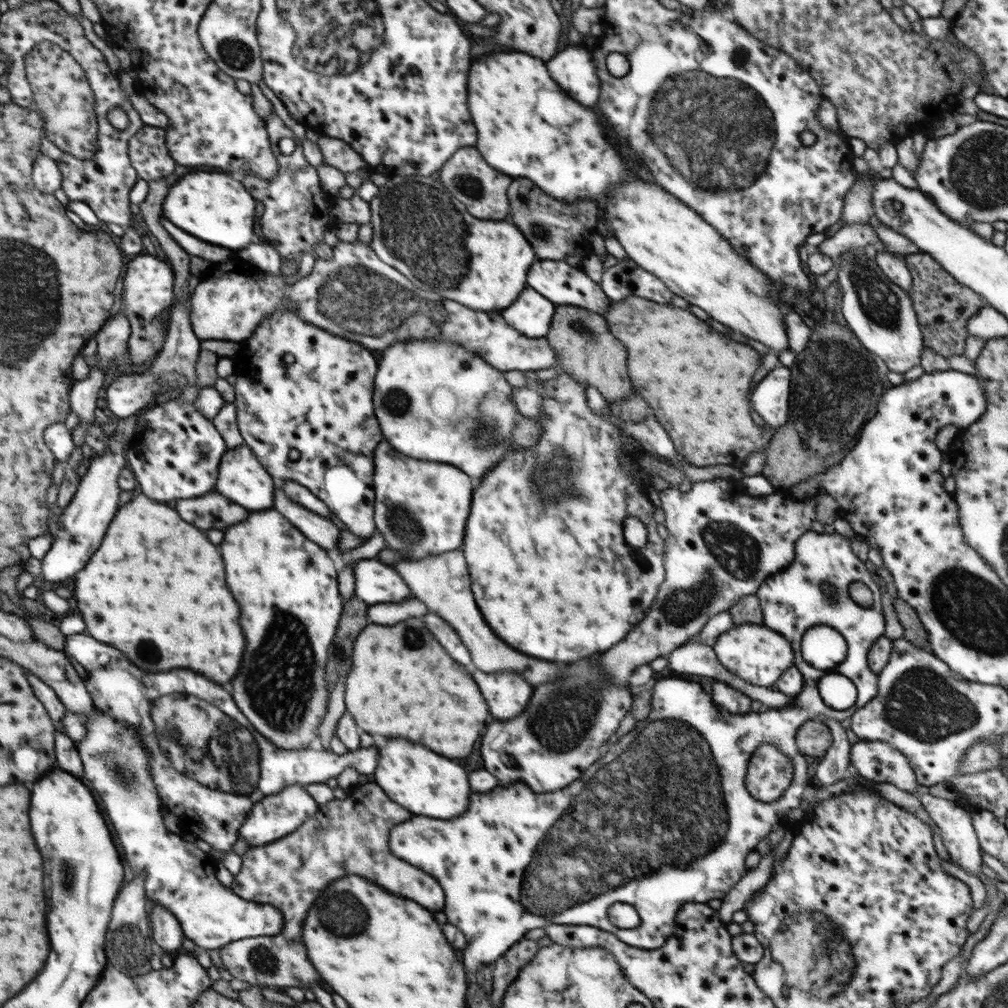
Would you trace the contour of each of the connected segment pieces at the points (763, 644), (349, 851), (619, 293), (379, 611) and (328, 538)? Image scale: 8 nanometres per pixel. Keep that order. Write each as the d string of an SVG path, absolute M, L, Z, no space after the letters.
M735 624L718 636L714 650L728 672L734 672L734 676L756 686L772 686L782 676L782 672L794 664L794 653L786 637L756 624Z
M370 780L364 785L357 784L353 786L344 800L334 799L319 805L318 810L289 835L264 846L249 847L241 857L243 863L240 872L234 875L230 891L247 902L271 905L282 913L284 926L280 934L245 938L222 948L220 958L224 963L224 968L232 974L233 978L243 980L251 986L260 988L296 986L296 988L307 990L316 984L322 984L318 972L314 970L314 965L308 959L308 951L306 951L305 942L302 941L301 930L306 920L306 914L308 914L310 906L314 904L316 896L332 880L336 880L340 876L348 876L348 874L364 876L364 878L376 882L378 886L382 886L384 890L388 890L392 894L400 894L404 898L410 898L414 903L428 908L428 911L434 912L434 914L443 911L446 897L440 882L423 870L400 860L389 849L389 830L396 824L404 822L404 820L410 820L410 812L406 808L402 808L400 804L392 802L382 792L382 788L378 786L378 783Z
M628 258L618 260L616 265L606 268L599 285L605 292L605 295L611 301L616 302L634 295L640 298L654 300L658 304L670 304L672 302L672 296L674 296L672 291L659 278L656 278L651 272L640 268L632 259Z
M414 596L405 598L400 602L369 605L367 610L367 616L370 622L386 624L386 626L392 626L396 622L402 622L402 620L406 620L410 616L420 618L420 616L428 613L426 605Z
M279 482L275 485L275 494L274 508L282 516L286 516L305 538L326 550L339 548L338 539L340 539L341 526L336 521L324 518L294 502L283 491Z

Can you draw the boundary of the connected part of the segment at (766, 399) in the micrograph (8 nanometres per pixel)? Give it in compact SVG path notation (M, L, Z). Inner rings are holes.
M776 368L756 386L752 402L756 412L764 418L764 427L776 430L789 421L788 400L791 391L791 370Z

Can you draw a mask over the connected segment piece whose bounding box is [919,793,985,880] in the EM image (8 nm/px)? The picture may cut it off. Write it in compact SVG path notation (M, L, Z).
M930 793L920 796L919 799L922 806L928 811L930 818L937 824L940 842L949 852L953 864L972 872L974 876L978 876L981 880L984 879L985 875L980 871L980 867L983 864L982 852L972 824L972 811L968 812L966 809L958 807L953 801L930 795Z

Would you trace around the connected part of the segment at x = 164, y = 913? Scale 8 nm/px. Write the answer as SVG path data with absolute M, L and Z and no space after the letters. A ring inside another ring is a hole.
M154 904L153 931L154 941L166 954L174 956L182 952L181 947L185 937L182 927L176 916L160 904Z

